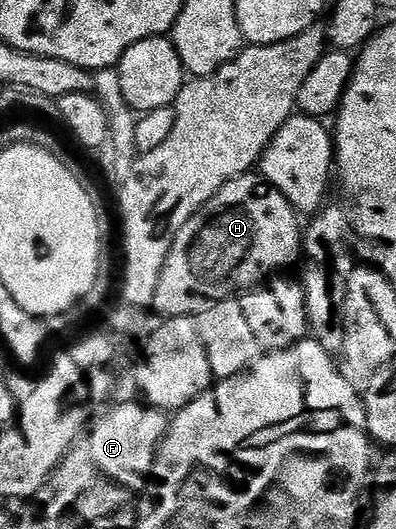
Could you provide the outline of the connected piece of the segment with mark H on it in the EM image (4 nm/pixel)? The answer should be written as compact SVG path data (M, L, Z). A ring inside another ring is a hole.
M246 174L227 181L219 190L219 194L208 200L194 214L191 222L187 222L187 226L179 230L161 271L152 311L162 312L162 317L165 318L186 316L198 311L202 302L216 302L256 289L262 282L277 274L272 272L277 272L280 268L289 268L296 260L298 263L302 259L303 224L297 219L298 213L287 202L287 198L283 198L283 194L275 190L275 186L266 184L260 175Z

